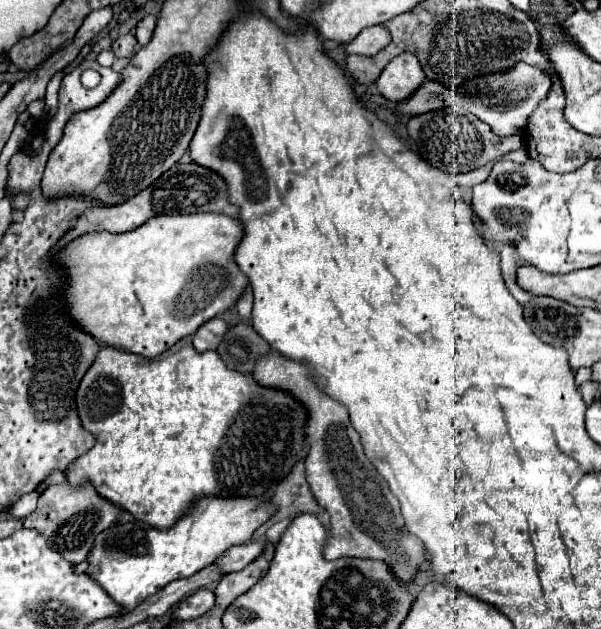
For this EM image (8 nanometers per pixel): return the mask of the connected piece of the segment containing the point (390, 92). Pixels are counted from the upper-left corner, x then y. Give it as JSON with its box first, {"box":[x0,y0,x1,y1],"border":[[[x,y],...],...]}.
{"box":[377,53,425,101],"border":[[[403,53],[395,57],[377,79],[377,87],[383,97],[391,101],[405,101],[411,93],[417,91],[419,85],[423,85],[425,73],[421,71],[419,61],[411,53]]]}

